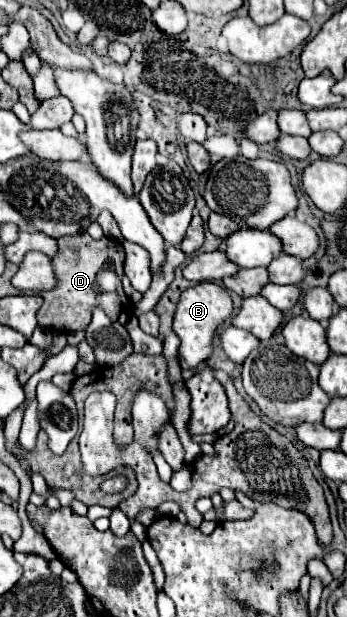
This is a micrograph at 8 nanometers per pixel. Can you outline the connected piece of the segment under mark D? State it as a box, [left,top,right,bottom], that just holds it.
[36,231,132,333]

